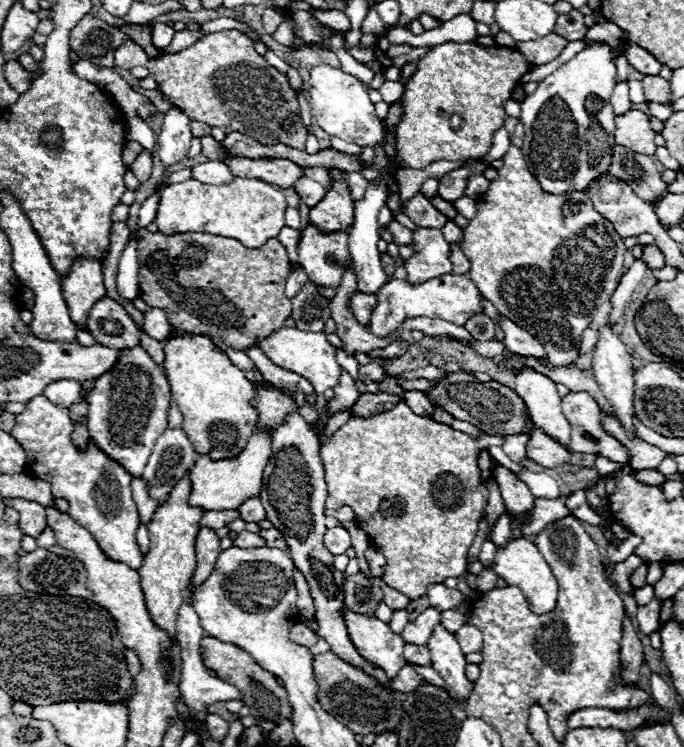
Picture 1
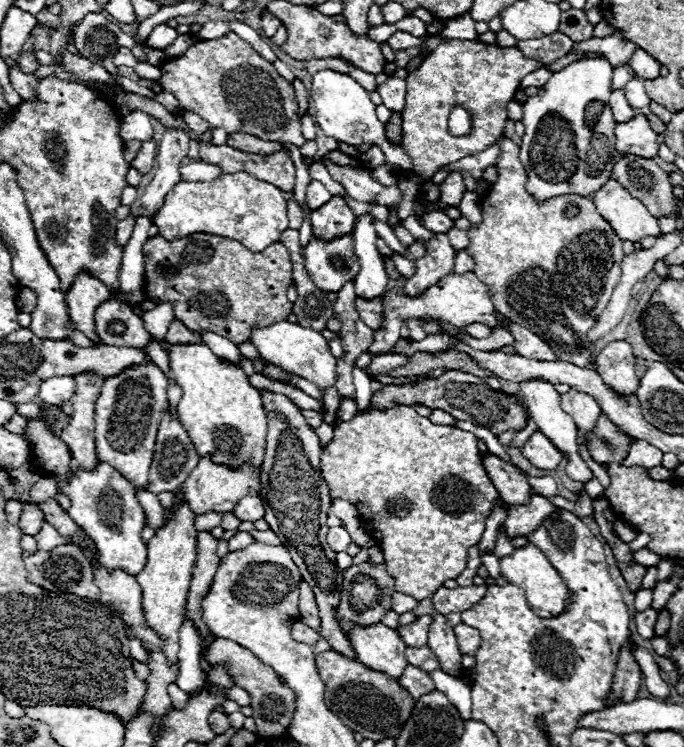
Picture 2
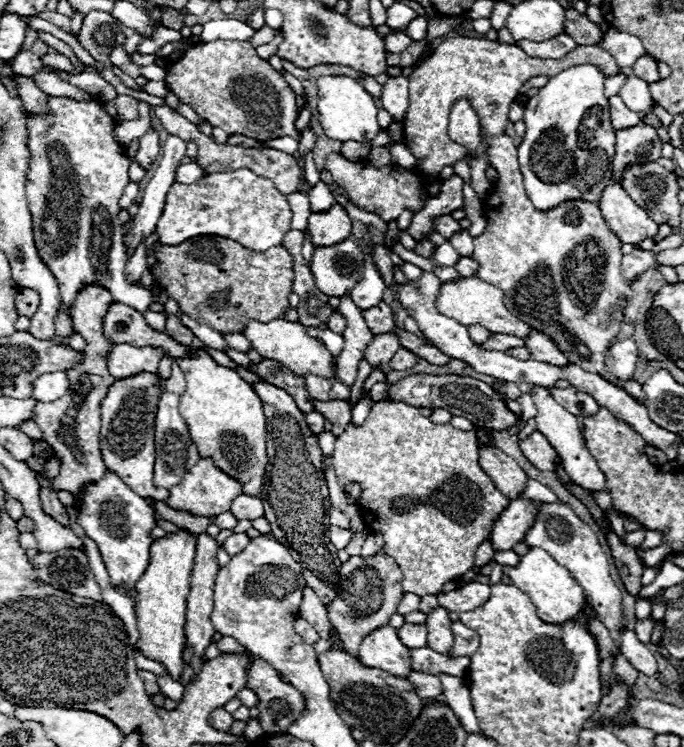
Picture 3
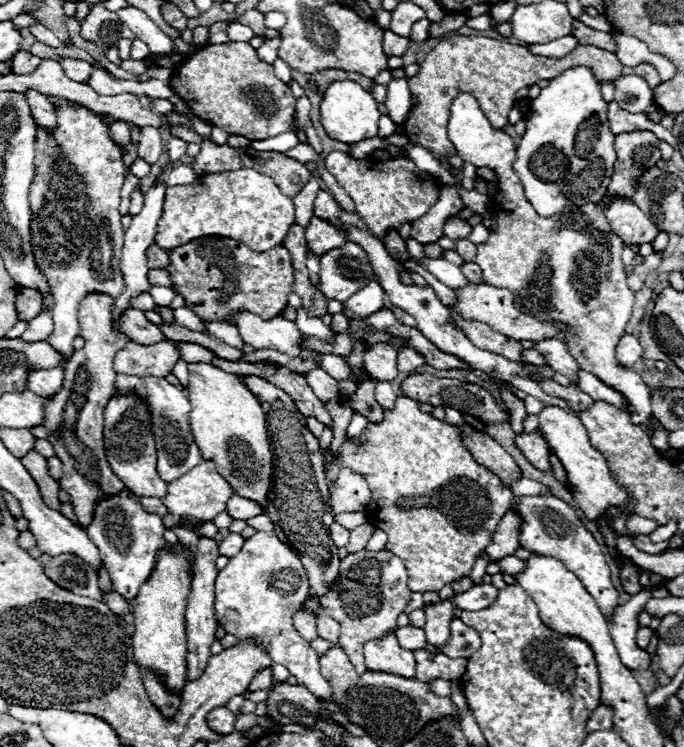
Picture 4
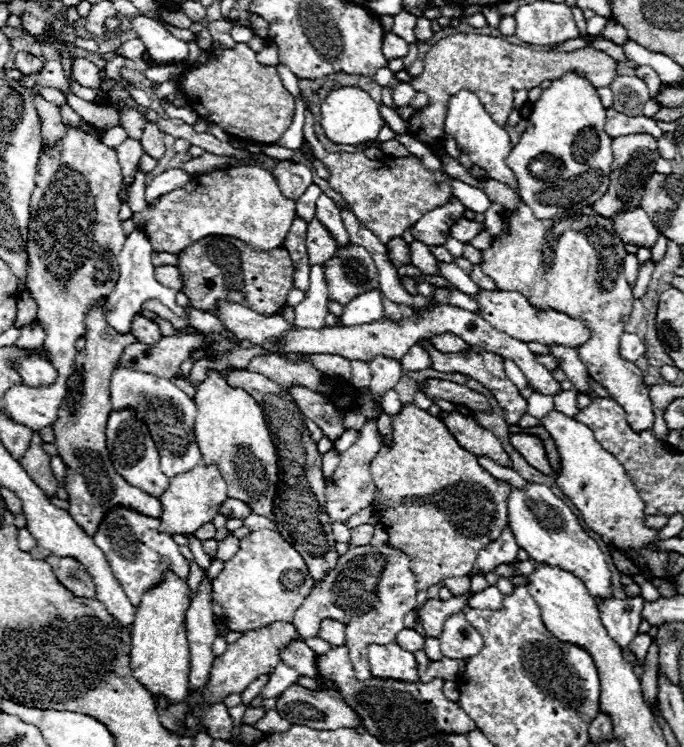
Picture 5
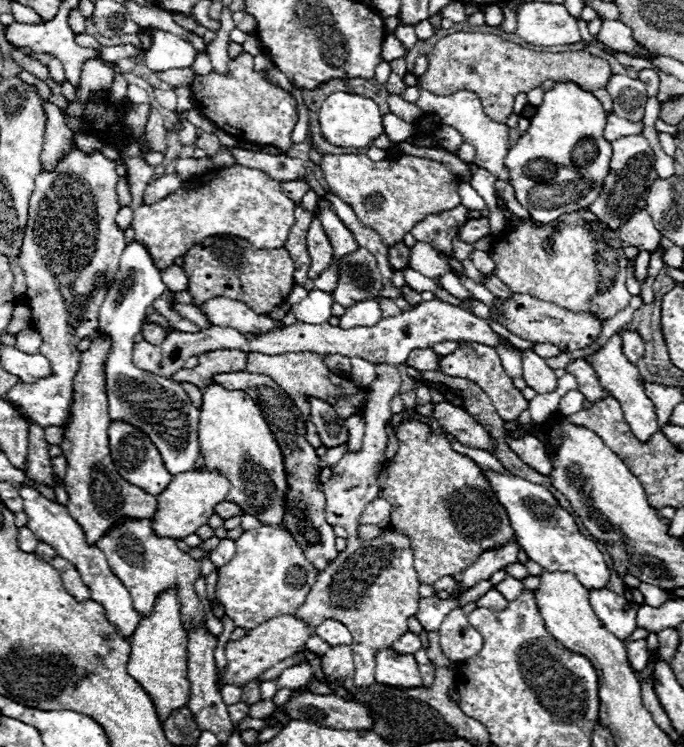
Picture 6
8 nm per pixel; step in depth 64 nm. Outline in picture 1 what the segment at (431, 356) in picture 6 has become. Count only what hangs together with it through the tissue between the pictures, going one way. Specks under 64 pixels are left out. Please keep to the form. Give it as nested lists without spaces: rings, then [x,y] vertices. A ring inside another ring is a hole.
[[[374,360],[374,362],[368,364],[368,366],[360,366],[360,370],[358,370],[358,380],[362,380],[364,384],[380,382],[382,374],[384,374],[384,366],[382,366],[382,362]]]

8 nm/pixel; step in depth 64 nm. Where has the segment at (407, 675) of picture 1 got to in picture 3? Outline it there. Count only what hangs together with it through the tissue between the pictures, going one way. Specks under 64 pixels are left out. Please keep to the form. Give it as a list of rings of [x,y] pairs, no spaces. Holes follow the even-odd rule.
[[[412,670],[406,678],[408,678],[408,682],[414,684],[416,694],[418,694],[420,698],[436,698],[436,696],[442,694],[442,684],[440,684],[438,676],[426,676],[426,674],[422,674],[422,672]]]

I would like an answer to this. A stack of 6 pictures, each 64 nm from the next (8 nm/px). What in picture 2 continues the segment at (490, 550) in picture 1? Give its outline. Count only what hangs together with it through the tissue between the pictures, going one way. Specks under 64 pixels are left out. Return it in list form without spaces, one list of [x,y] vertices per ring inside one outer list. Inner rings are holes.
[[[486,552],[486,554],[482,556],[482,566],[486,566],[486,570],[488,570],[488,574],[490,574],[492,578],[498,578],[498,576],[500,576],[500,570],[496,568],[496,566],[498,566],[498,558],[496,558],[492,552]]]

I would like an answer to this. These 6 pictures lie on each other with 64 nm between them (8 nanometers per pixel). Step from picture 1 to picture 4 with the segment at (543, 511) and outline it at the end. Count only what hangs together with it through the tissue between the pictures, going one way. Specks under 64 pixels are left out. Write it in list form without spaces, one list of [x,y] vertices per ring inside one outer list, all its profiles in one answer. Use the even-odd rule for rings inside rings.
[[[512,506],[504,514],[504,518],[500,520],[500,524],[496,526],[496,532],[492,536],[492,542],[486,546],[486,554],[490,556],[492,562],[496,562],[502,556],[514,554],[514,550],[520,546],[518,544],[520,528],[522,528],[522,518],[520,518],[516,506]]]

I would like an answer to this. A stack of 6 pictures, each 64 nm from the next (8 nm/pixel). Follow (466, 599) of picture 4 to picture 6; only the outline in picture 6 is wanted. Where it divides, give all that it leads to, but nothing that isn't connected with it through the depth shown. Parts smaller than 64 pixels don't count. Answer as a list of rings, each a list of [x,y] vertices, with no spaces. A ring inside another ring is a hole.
[[[496,588],[488,590],[480,600],[476,600],[478,608],[492,608],[492,610],[502,610],[502,608],[506,608],[506,604],[508,604],[508,600]]]

